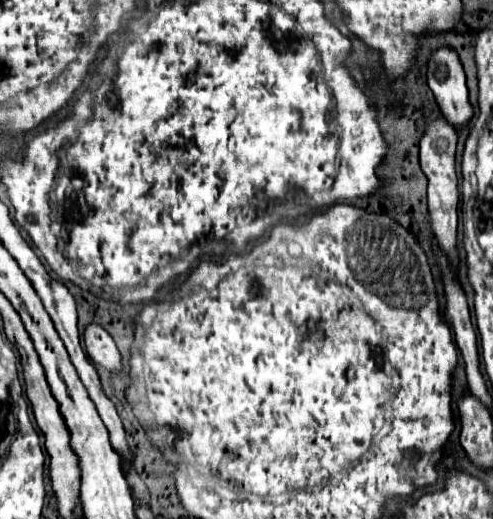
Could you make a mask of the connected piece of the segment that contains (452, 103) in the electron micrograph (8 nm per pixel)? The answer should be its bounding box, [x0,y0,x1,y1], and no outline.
[427,48,473,128]

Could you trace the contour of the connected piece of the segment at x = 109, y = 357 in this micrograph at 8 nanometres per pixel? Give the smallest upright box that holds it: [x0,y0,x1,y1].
[85,324,121,370]

